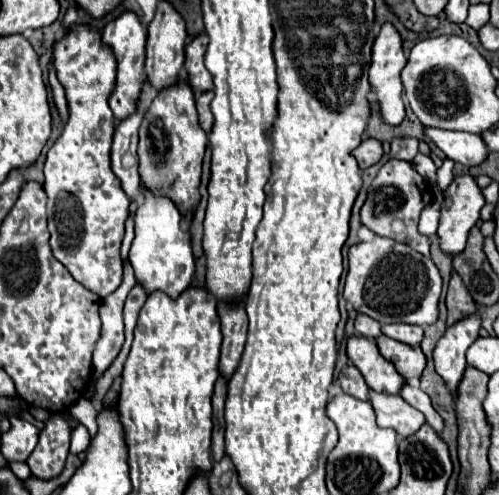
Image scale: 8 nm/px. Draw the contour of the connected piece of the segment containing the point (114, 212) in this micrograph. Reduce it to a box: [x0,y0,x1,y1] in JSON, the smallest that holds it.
[43,24,129,298]

